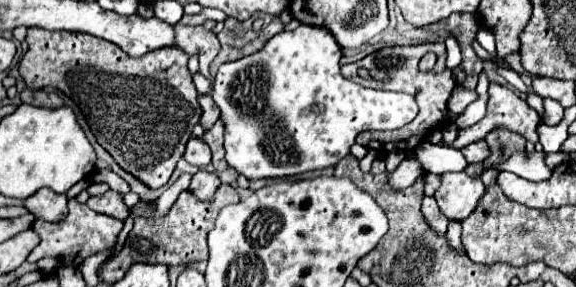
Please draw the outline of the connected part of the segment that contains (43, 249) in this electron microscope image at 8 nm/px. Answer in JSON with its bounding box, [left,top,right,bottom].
[32,198,124,268]

